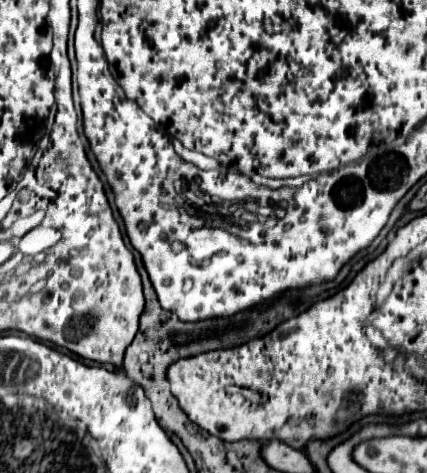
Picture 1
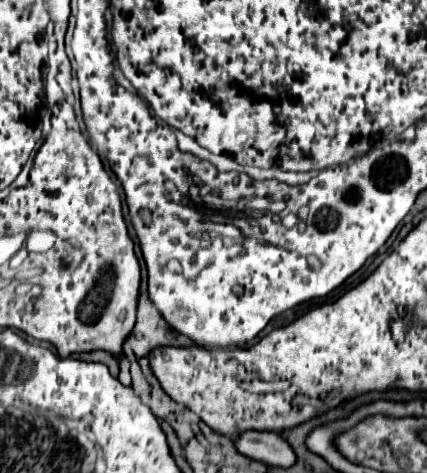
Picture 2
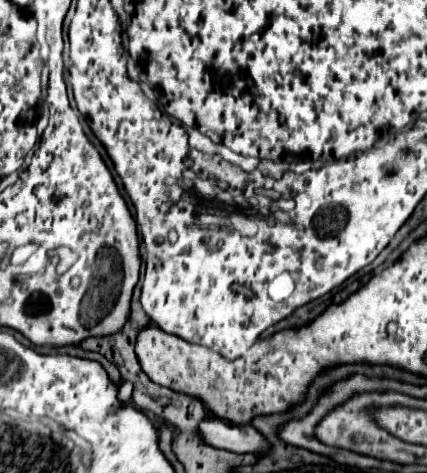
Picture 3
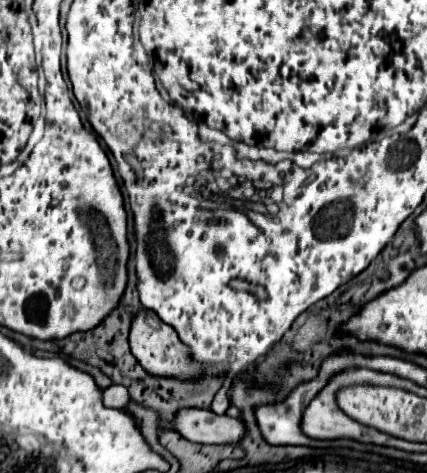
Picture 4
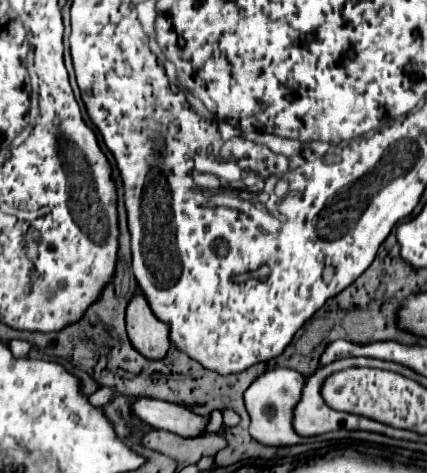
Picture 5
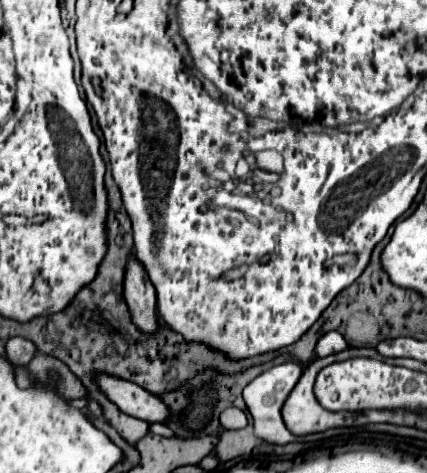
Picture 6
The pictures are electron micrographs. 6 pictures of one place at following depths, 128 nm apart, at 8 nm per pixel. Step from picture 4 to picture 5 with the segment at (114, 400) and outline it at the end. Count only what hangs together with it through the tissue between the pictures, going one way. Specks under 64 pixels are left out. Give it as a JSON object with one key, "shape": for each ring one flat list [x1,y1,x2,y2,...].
{"shape":[[98,388,90,398,88,398,88,402,92,404,92,406,104,406,104,404,108,404,112,400,112,390,108,390,108,388]]}

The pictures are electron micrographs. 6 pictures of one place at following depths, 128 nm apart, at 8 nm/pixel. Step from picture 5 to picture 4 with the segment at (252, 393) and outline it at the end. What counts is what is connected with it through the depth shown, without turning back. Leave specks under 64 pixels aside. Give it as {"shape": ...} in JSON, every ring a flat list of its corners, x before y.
{"shape":[[330,354,330,356,322,362,320,374,318,374,314,380,298,384,298,386,288,394,286,400,274,402,274,404,262,404,262,406,256,408,258,428,260,428,260,432,262,432,262,436,264,436,264,440,266,440,268,444,274,444,274,446,278,446,278,444,296,444,296,446,314,446,314,448,318,448,318,440,312,440,312,438,308,438,308,436,304,436,304,434,300,432,300,416,302,416,304,408,308,406,308,402,320,392,320,388,324,388,324,384,328,382,328,378,330,378,332,374,336,374,336,354]]}

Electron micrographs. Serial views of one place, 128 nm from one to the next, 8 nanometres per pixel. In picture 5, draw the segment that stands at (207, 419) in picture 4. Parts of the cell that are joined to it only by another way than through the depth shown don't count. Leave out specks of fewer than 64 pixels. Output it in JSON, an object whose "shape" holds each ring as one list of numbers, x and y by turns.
{"shape":[[140,396,132,400,130,410,144,424,152,428,168,430,184,438,200,436,208,424,208,420,200,420,200,416,192,416,192,412,188,412,186,406,172,404,172,402,160,402,148,396]]}

